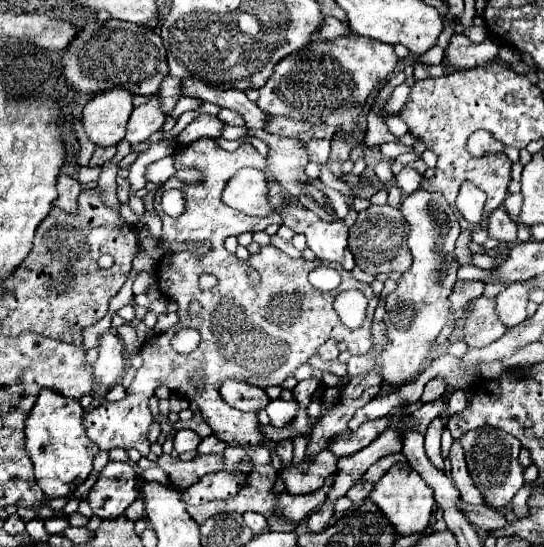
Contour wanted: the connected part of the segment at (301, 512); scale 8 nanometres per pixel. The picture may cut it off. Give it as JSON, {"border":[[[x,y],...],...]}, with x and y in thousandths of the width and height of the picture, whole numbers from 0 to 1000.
{"border":[[[607,867],[592,892],[585,892],[585,899],[570,899],[570,903],[555,903],[555,907],[540,907],[540,903],[526,903],[518,899],[511,907],[511,943],[526,943],[526,951],[537,951],[537,954],[555,954],[570,936],[581,934],[581,929],[586,929],[588,921],[596,921],[610,885],[618,878],[618,867]]]}

